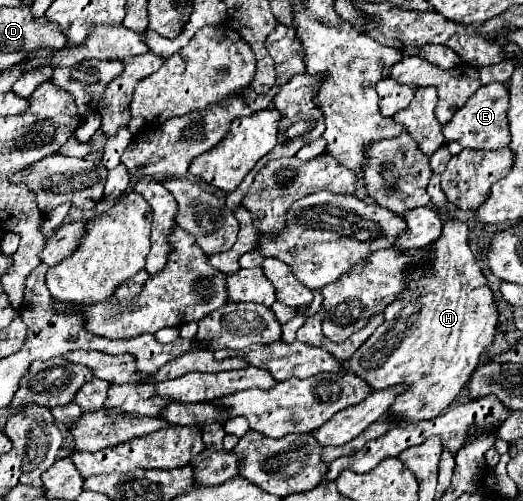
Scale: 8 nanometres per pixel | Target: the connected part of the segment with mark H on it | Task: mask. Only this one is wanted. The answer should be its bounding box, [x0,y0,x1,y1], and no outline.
[340,175,498,423]

